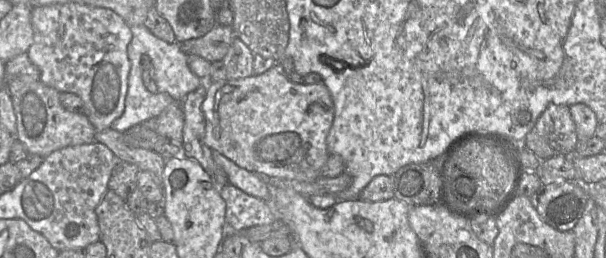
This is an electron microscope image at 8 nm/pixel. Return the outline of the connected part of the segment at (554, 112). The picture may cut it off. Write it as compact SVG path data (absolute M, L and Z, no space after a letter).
M550 103L527 133L524 145L540 160L574 154L578 142L576 126L567 105Z

